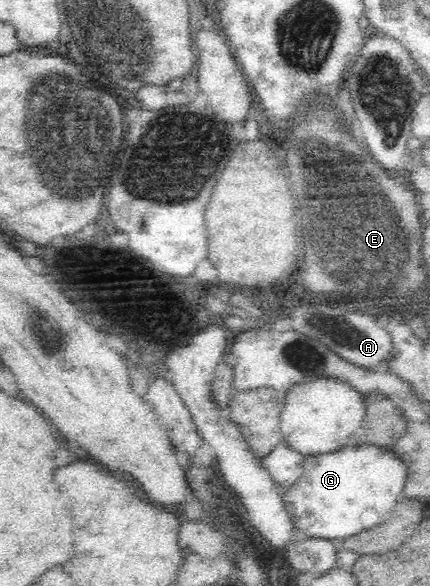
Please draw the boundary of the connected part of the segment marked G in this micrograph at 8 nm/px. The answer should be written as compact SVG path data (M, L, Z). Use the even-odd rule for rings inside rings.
M352 440L344 446L340 446L334 452L326 454L314 454L306 456L302 476L285 488L282 494L283 510L293 525L297 536L306 538L344 538L358 534L362 530L368 530L370 526L385 523L395 506L402 497L405 482L409 473L408 465L404 458L400 458L392 448L378 446L377 443L368 444L360 442L356 444Z

